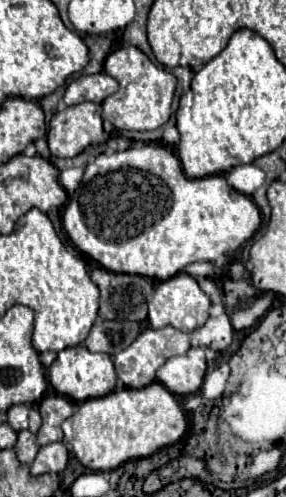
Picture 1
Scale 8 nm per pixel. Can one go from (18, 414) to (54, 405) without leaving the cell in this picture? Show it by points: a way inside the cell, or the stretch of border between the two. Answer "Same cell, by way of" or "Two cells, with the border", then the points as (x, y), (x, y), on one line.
Two cells, with the border (35, 435), (38, 433), (38, 430), (40, 429), (42, 423), (42, 417), (38, 412), (36, 404)

